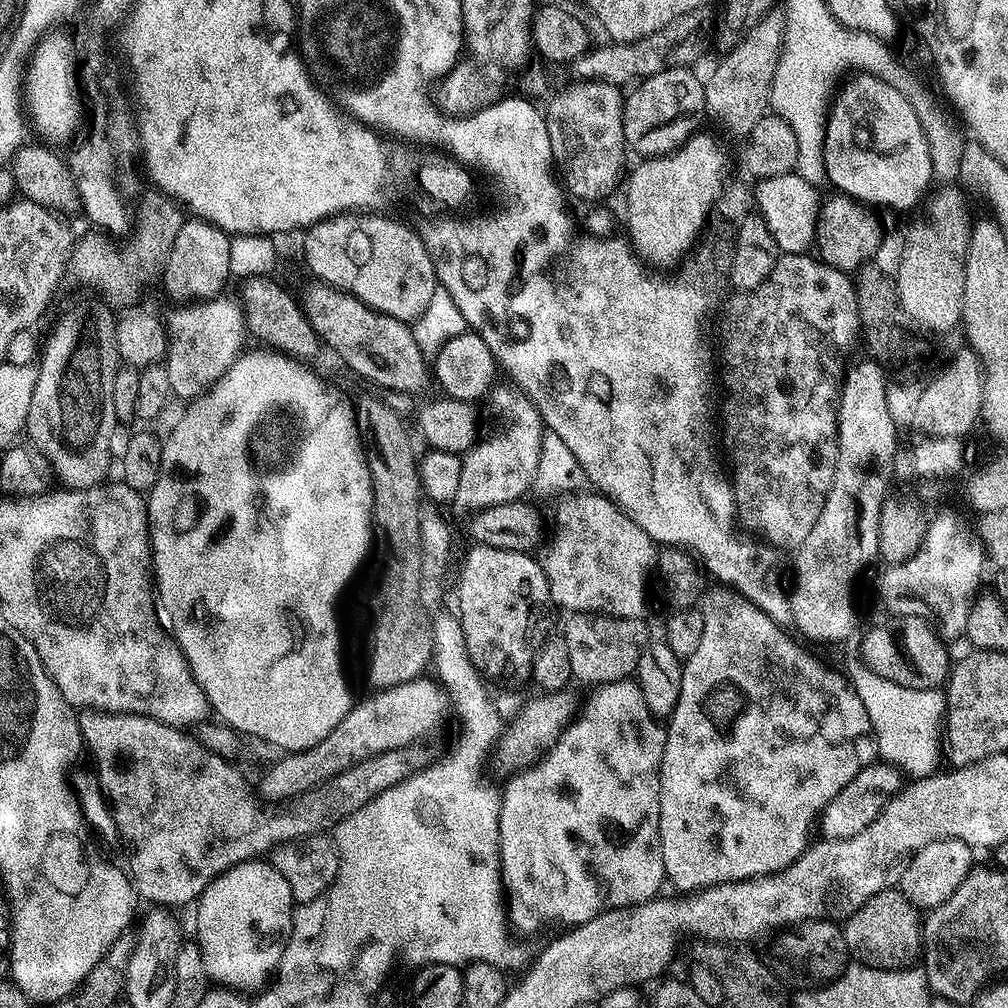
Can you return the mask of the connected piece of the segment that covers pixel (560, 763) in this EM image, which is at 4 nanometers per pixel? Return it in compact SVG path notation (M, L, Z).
M635 679L615 680L601 684L588 701L583 701L578 715L556 739L555 744L530 768L516 773L502 788L500 798L500 878L507 893L506 900L510 905L510 920L513 925L528 928L539 920L557 920L560 926L575 926L590 922L603 912L612 908L629 908L647 900L657 899L660 883L665 883L664 863L660 857L658 841L660 839L660 763L664 753L665 729L648 711L640 694L640 685Z

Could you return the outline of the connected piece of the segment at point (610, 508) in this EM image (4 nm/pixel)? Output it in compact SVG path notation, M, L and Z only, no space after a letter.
M565 495L556 508L556 533L552 536L548 553L542 556L552 603L557 609L568 608L569 613L594 612L639 620L648 608L648 575L654 572L654 541L607 496L588 495Z

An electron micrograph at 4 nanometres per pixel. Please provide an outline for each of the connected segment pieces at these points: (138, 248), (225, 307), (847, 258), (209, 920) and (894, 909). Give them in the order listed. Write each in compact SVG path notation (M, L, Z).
M159 190L151 191L141 198L136 208L132 237L121 248L110 237L103 236L100 230L86 233L72 245L67 275L72 275L84 288L97 288L100 291L99 299L113 310L128 310L139 305L136 303L140 300L140 291L147 286L148 280L155 276L157 279L163 273L170 246L174 246L174 238L178 238L178 230L182 230L186 219L181 205L171 196L165 196Z
M224 299L192 302L177 307L180 309L172 317L167 317L168 350L162 363L170 378L170 390L177 401L191 402L204 395L245 347L246 329L241 305L235 299Z
M832 194L820 206L820 217L816 219L815 251L824 263L849 274L855 273L864 264L877 259L876 251L884 240L884 228L869 205L855 200L853 196Z
M260 858L241 860L233 868L227 868L206 886L206 890L195 901L196 936L194 943L200 947L200 957L206 974L213 985L239 994L256 994L273 979L284 953L288 935L292 933L294 901L292 888L270 862Z
M887 888L885 892L874 894L854 914L850 914L847 920L843 921L844 937L848 947L848 955L857 964L865 964L871 968L881 968L896 972L899 968L913 967L922 956L922 912L915 908L910 901L903 896L896 888Z

